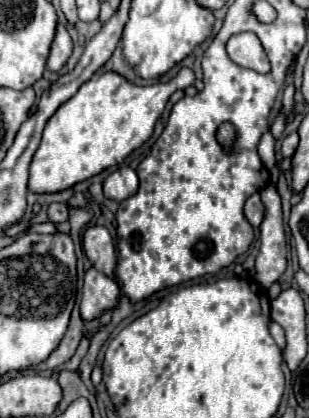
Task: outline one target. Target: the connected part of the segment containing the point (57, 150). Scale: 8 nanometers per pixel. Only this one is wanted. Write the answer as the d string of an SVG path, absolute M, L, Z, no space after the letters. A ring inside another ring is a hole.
M181 68L171 82L153 86L135 86L115 72L91 78L47 120L41 144L31 160L29 192L63 192L77 182L121 164L135 148L143 146L151 138L155 122L159 120L169 96L175 90L193 84L195 74L189 68Z

